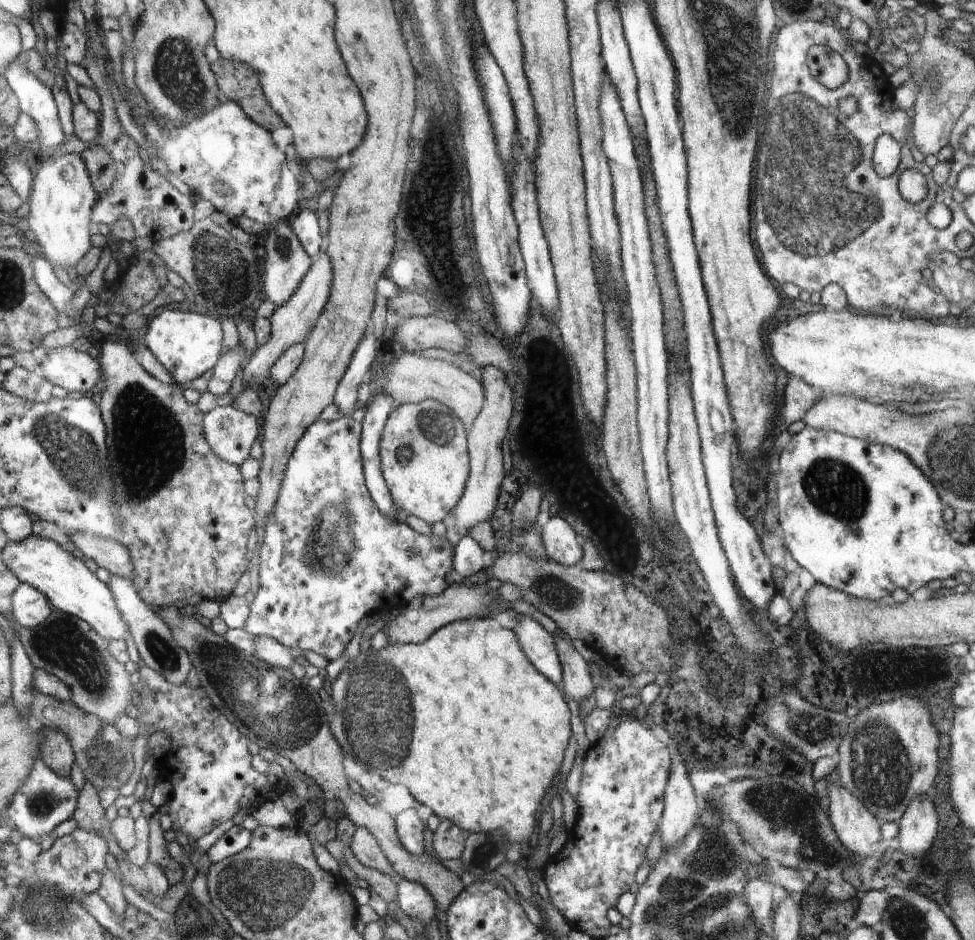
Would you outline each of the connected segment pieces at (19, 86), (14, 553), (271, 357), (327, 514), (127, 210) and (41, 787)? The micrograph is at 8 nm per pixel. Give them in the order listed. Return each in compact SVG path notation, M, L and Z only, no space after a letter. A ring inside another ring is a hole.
M18 57L10 64L10 68L5 72L4 78L17 96L21 112L30 116L39 130L40 147L38 158L42 160L50 154L54 154L67 138L62 132L60 114L57 112L57 101L54 100L51 87L46 84L46 80L42 76L31 70Z
M36 535L24 537L20 542L9 541L2 552L6 566L17 579L45 593L53 609L85 620L107 642L125 639L129 628L117 608L116 598L108 586L84 566L82 559L74 558L73 553L66 552L57 542Z
M322 251L318 260L313 261L313 266L305 276L299 290L292 296L288 303L278 306L271 316L271 333L266 344L258 346L245 367L242 368L243 380L251 381L249 386L257 388L269 378L270 367L296 343L305 342L312 335L312 330L316 326L318 319L324 313L324 308L329 302L333 288L333 261L328 253Z
M344 416L333 421L318 419L316 423L312 423L306 429L304 436L297 442L287 462L281 492L278 495L277 510L267 520L264 542L260 545L258 563L260 587L255 594L254 601L249 604L249 615L243 626L243 629L251 635L272 637L288 648L300 648L302 652L316 652L331 661L344 652L344 648L352 640L362 616L368 616L372 612L379 614L393 608L402 608L417 598L425 596L434 598L441 595L445 588L450 586L447 574L454 571L454 549L450 541L446 537L434 534L423 536L412 530L406 521L400 522L397 518L386 516L386 513L377 507L377 503L373 500L368 485L365 483L365 476L362 476L360 458L364 457L360 456L360 442L360 423L352 419L352 416Z
M123 132L110 150L117 176L110 192L93 208L93 223L96 226L100 223L112 226L118 218L127 216L135 226L138 238L151 236L154 243L192 228L195 223L195 198L180 194L170 181L158 176L150 164L144 163L140 159L139 146L132 137Z
M38 754L32 766L32 772L24 786L12 796L12 801L4 810L6 818L10 818L16 826L19 837L40 840L54 831L64 820L72 817L77 807L80 791L72 783L69 775L53 771Z

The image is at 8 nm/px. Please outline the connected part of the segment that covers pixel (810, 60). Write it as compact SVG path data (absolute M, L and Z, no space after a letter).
M810 50L807 54L807 65L810 74L828 89L838 89L849 77L848 65L842 56L833 50Z

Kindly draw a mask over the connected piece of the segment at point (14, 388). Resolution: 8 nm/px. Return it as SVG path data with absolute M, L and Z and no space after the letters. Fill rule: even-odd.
M16 365L6 372L1 384L3 389L20 398L35 403L45 403L53 396L54 385L34 371L29 371L20 365Z

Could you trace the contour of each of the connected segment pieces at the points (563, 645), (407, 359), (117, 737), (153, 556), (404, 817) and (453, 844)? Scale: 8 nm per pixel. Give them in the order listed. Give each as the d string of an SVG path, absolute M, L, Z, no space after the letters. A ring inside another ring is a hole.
M559 630L553 636L563 670L563 682L567 694L580 704L584 698L594 692L595 686L590 678L588 663L572 645L572 639Z
M399 350L395 354L395 358L388 367L379 368L374 381L369 376L364 380L360 385L358 398L368 406L378 393L390 395L399 403L419 403L424 399L441 401L442 404L453 408L455 415L468 429L479 415L485 401L481 382L470 373L462 371L444 359L429 359L421 356L420 353L404 350Z
M36 688L31 713L42 725L60 729L71 742L75 756L75 766L84 773L86 782L90 783L99 793L104 788L116 790L126 782L134 772L132 759L133 740L120 734L120 731L99 716L88 714L78 708L71 700L61 701L39 693Z
M105 338L99 345L98 359L101 362L104 371L104 389L102 399L98 404L101 408L101 416L105 421L105 428L108 433L106 444L108 448L108 469L112 476L112 512L116 514L120 528L116 532L116 541L118 541L128 553L130 564L132 566L129 577L131 578L140 598L154 611L166 606L174 606L177 600L187 599L193 594L200 594L202 599L210 599L218 603L224 602L233 594L234 587L238 584L240 577L246 572L248 562L246 562L246 542L248 542L248 532L250 526L254 526L254 514L248 510L247 504L244 504L244 480L240 476L238 466L230 464L218 456L202 434L202 412L196 405L190 404L183 395L184 387L179 383L172 382L164 384L156 380L151 374L148 374L144 367L135 357L134 346L121 341L111 341Z
M414 807L407 808L394 818L395 829L403 847L413 855L426 854L424 848L424 823Z
M441 819L433 832L433 848L442 860L460 859L466 840L462 831L454 821Z

